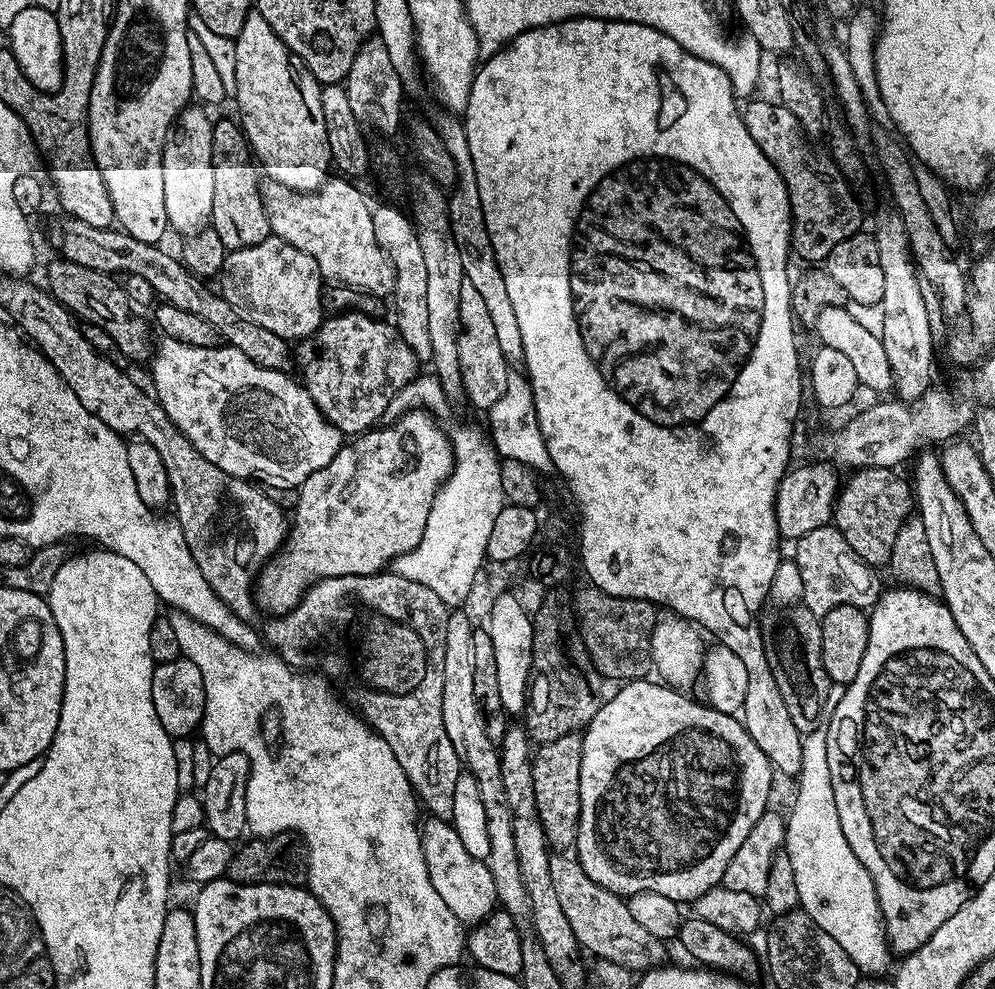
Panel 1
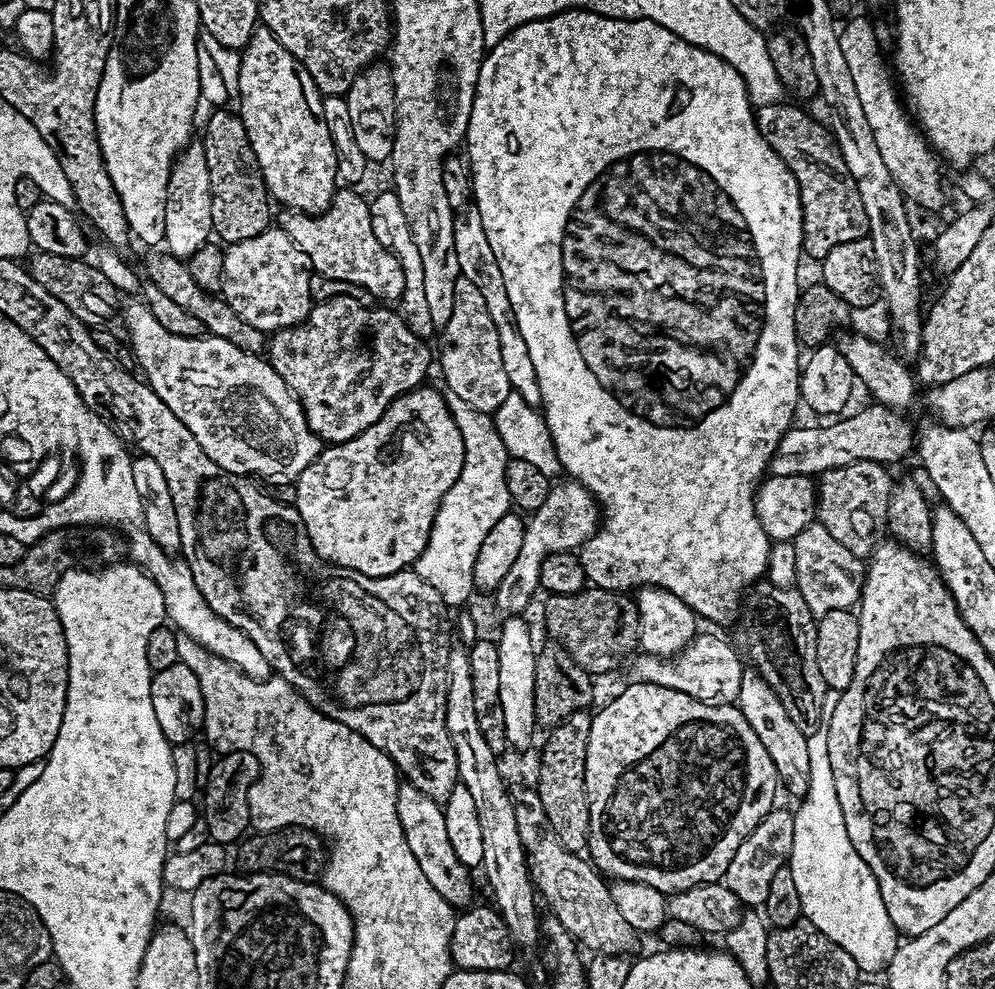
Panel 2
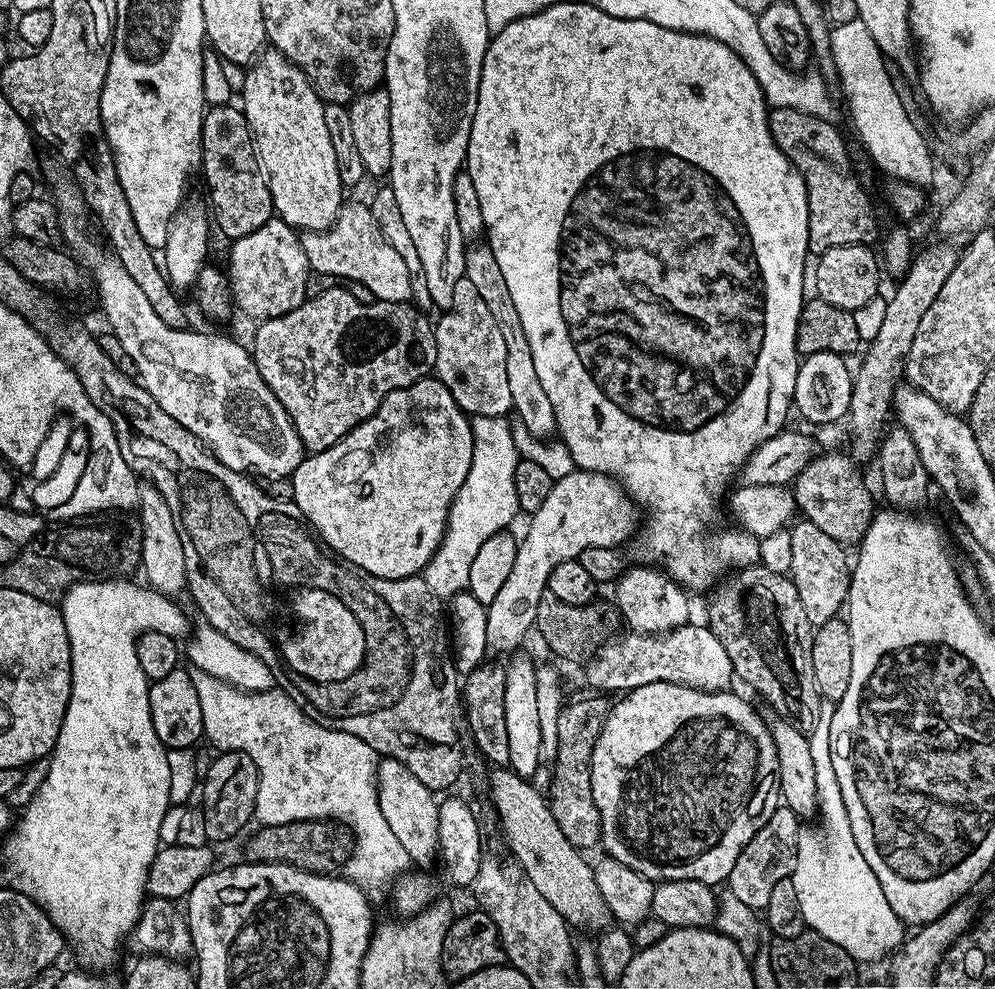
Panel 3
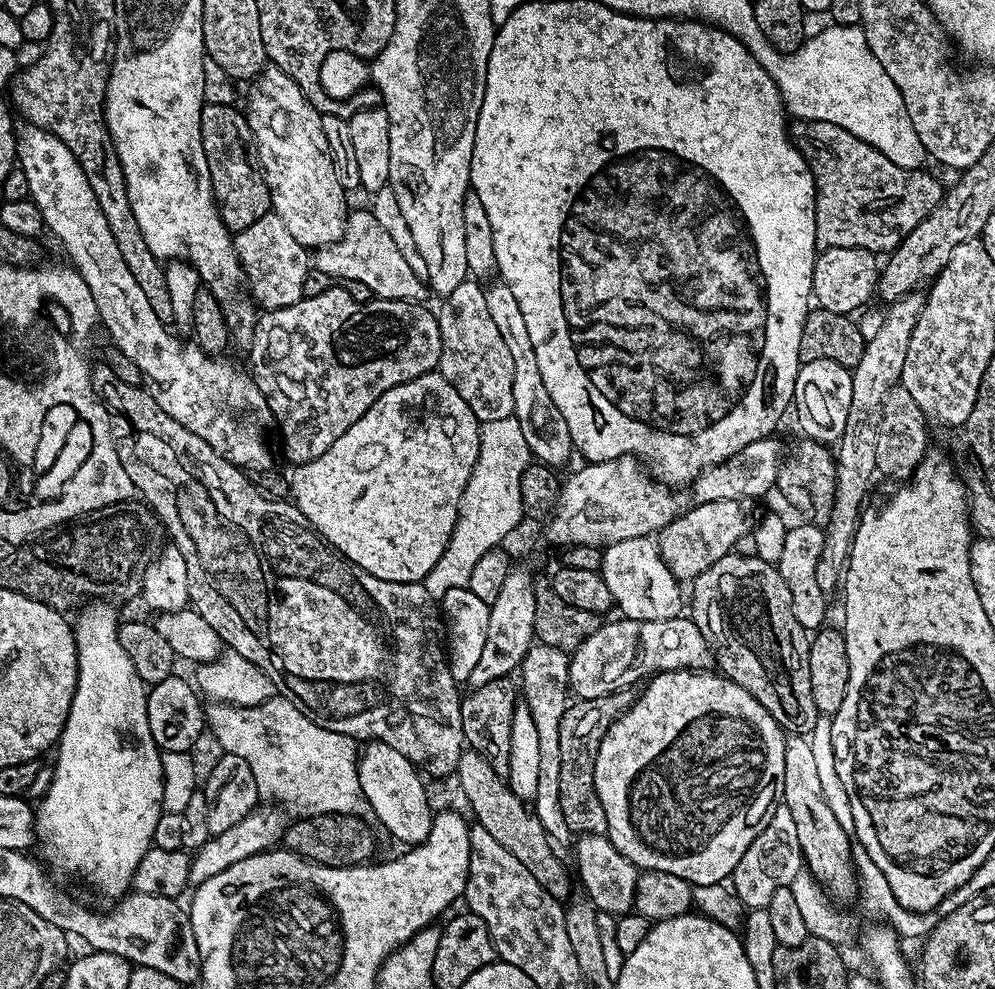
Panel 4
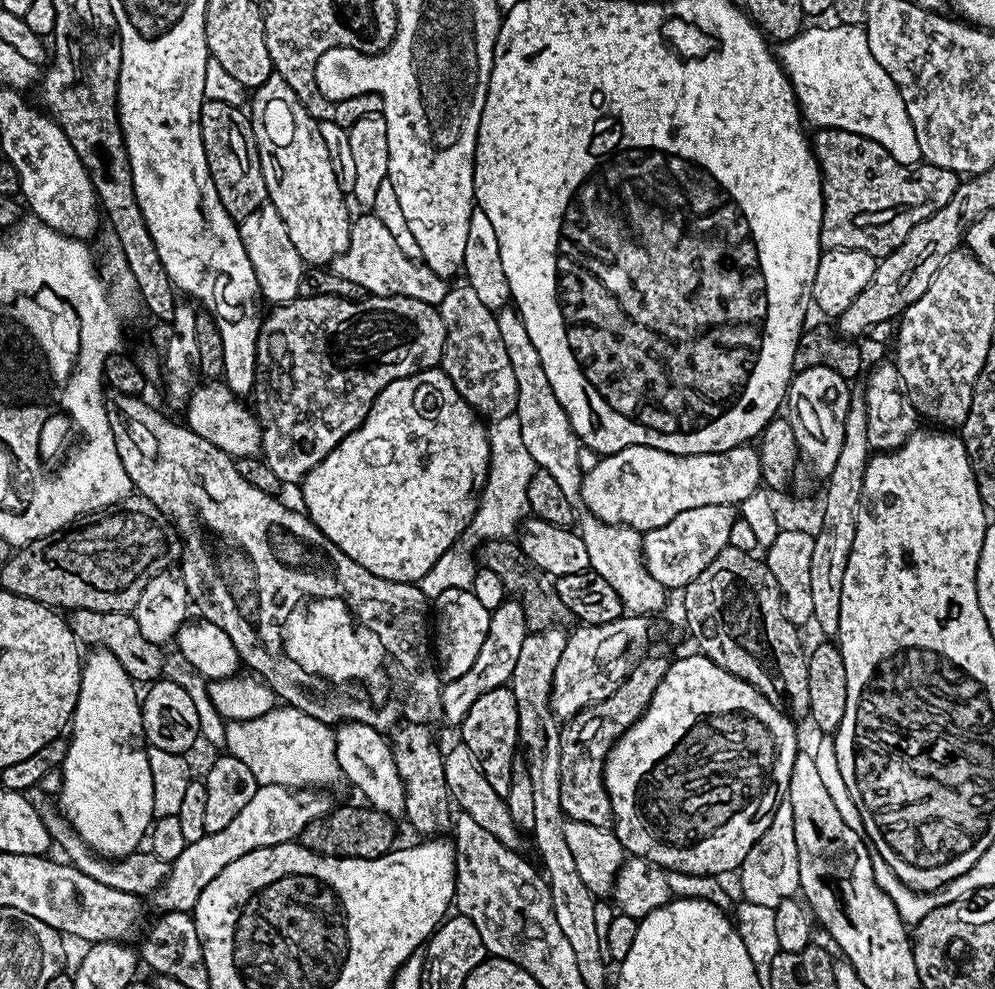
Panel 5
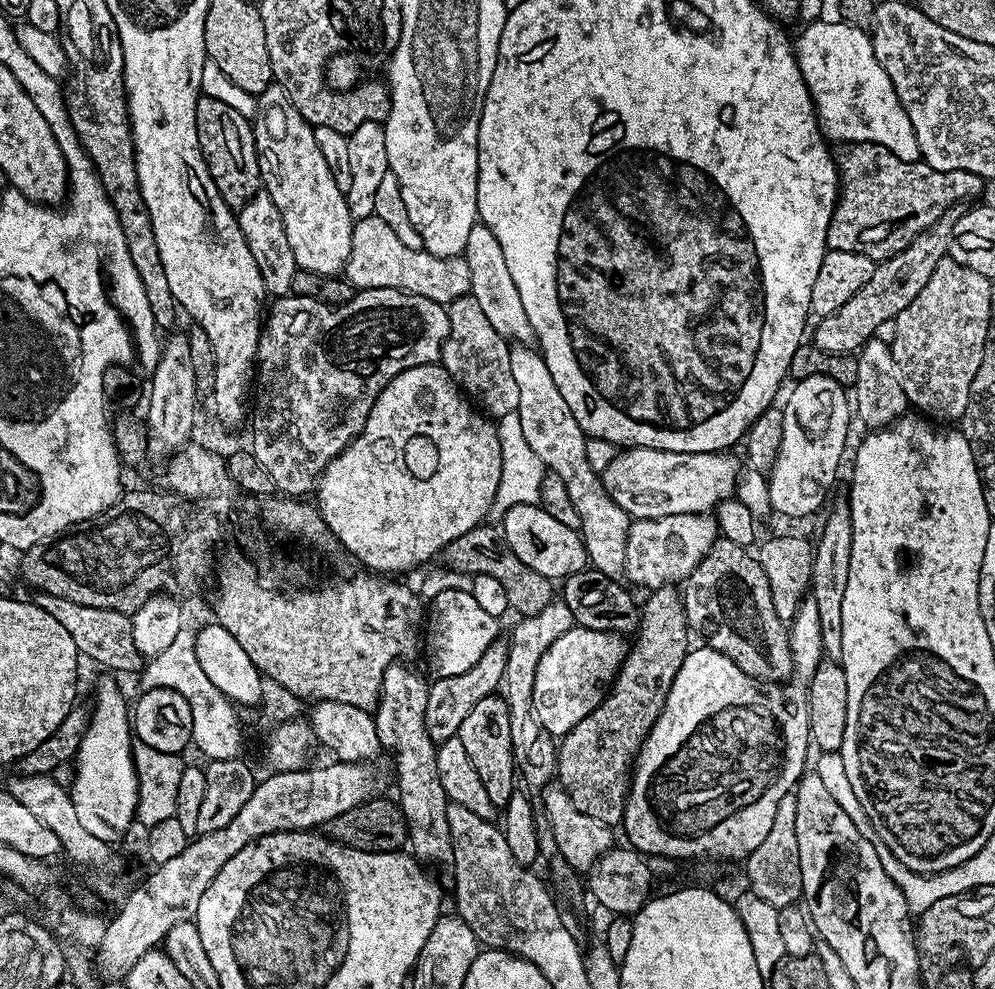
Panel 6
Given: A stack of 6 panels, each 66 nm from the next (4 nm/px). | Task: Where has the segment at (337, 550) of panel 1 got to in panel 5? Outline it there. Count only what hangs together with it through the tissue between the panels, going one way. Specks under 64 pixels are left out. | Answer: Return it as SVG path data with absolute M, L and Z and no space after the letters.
M439 367L426 368L415 372L413 376L398 378L390 382L390 386L386 386L386 390L378 394L362 426L358 426L349 436L342 438L342 442L338 442L338 446L334 446L334 450L330 450L330 454L326 454L322 462L318 462L318 466L314 466L304 475L302 481L304 505L302 508L308 519L318 526L323 536L330 542L334 542L334 546L338 546L342 554L358 562L358 566L370 570L370 574L378 578L386 578L403 584L416 584L428 573L430 566L434 566L434 562L438 562L438 558L442 558L446 550L455 548L461 537L467 533L468 524L476 512L478 482L483 482L488 476L489 462L490 442L485 421L465 402L462 394L458 394L454 382L450 382L450 378L443 370Z

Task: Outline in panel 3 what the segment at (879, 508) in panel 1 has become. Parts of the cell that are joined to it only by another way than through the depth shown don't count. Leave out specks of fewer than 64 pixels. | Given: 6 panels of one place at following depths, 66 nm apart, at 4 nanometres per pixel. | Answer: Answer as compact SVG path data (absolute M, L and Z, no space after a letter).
M828 452L824 456L823 453L811 460L794 482L799 515L803 519L812 520L818 530L830 534L830 538L845 546L859 545L874 515L872 492L864 485L859 470L852 468L852 464L854 460L851 455Z

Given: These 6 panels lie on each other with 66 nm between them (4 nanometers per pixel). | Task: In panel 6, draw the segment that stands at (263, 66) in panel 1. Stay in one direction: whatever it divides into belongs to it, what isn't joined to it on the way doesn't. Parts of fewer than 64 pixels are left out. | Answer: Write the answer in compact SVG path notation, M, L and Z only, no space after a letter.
M273 82L266 91L260 93L256 101L255 119L254 131L256 134L256 154L260 158L260 178L262 181L262 188L263 191L270 194L270 198L274 198L274 206L278 206L278 214L282 214L282 226L286 230L286 238L290 241L290 250L294 250L297 269L305 268L314 274L322 274L323 276L335 276L343 273L344 266L350 258L352 226L354 221L350 214L350 210L348 209L347 195L342 190L338 190L338 182L334 182L334 174L330 174L330 166L326 166L326 158L322 158L322 150L318 150L316 129L306 122L306 118L302 118L302 114L298 114L294 102L290 102L290 94L286 94L286 90L280 84L275 82Z

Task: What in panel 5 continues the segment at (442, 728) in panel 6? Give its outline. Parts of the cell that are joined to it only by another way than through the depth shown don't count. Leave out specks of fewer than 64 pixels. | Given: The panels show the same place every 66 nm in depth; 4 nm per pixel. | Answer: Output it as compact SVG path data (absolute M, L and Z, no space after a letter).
M515 598L505 599L504 603L491 611L490 630L486 634L486 642L482 642L482 650L478 650L478 658L474 658L474 666L462 674L462 678L447 681L440 690L440 708L444 712L444 720L452 726L459 726L464 716L486 694L486 690L505 687L514 674L514 665L518 662L518 653L522 650L522 642L530 631L524 620L524 611L520 601Z

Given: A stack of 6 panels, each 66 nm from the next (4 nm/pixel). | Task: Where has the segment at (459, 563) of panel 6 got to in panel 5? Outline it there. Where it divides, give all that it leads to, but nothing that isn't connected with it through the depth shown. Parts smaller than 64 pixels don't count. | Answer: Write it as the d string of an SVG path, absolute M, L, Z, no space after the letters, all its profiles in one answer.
M515 539L485 540L479 545L478 551L480 551L478 560L482 567L498 574L505 593L520 601L524 620L531 631L540 632L543 628L560 626L565 623L564 619L569 619L570 613L566 610L566 606L562 606L562 598L558 598L553 577L531 564Z

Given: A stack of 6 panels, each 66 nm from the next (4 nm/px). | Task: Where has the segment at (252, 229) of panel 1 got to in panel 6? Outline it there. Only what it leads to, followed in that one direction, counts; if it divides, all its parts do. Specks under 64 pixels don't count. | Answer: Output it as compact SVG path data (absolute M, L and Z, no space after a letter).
M201 95L196 107L196 125L200 149L210 170L210 178L214 178L214 186L218 186L218 194L222 194L228 208L244 208L262 188L256 134L249 117L238 114L238 110L226 106L226 102L218 102L218 98Z

